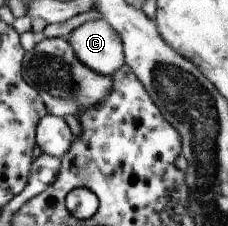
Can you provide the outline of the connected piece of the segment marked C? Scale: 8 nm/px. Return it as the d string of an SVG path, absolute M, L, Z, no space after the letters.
M103 19L88 21L72 30L70 46L76 58L89 69L104 76L123 66L124 53L115 30Z

